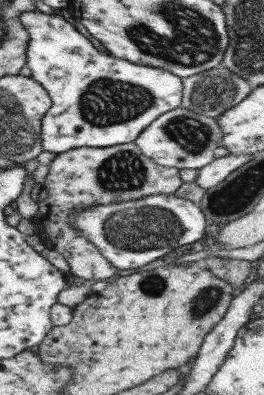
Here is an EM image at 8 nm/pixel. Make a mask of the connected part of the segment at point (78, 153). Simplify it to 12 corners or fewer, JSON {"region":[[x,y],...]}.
{"region":[[135,142],[60,154],[32,223],[76,279],[119,269],[74,213],[182,183]]}

